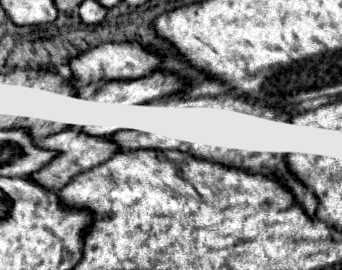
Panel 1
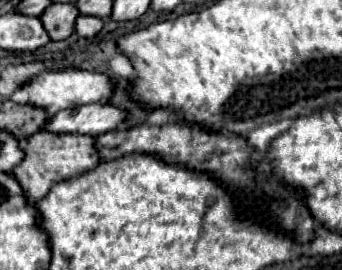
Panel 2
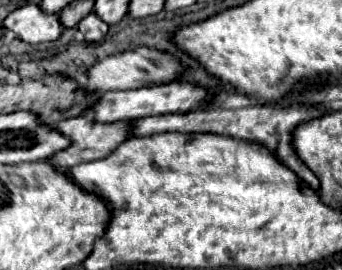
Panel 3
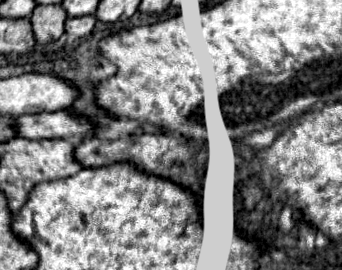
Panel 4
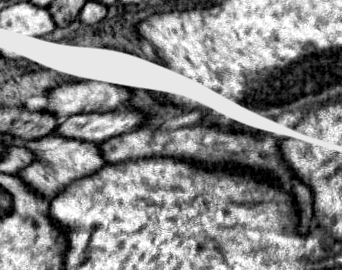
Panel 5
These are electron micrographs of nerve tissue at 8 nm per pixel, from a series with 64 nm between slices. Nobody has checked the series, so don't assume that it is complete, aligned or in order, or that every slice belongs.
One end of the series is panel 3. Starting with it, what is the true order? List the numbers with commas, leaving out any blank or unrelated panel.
3, 1, 5, 2, 4

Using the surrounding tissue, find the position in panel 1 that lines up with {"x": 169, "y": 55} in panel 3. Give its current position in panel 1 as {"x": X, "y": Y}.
{"x": 170, "y": 41}

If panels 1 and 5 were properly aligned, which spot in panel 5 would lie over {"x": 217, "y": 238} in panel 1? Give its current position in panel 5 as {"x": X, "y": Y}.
{"x": 216, "y": 235}

